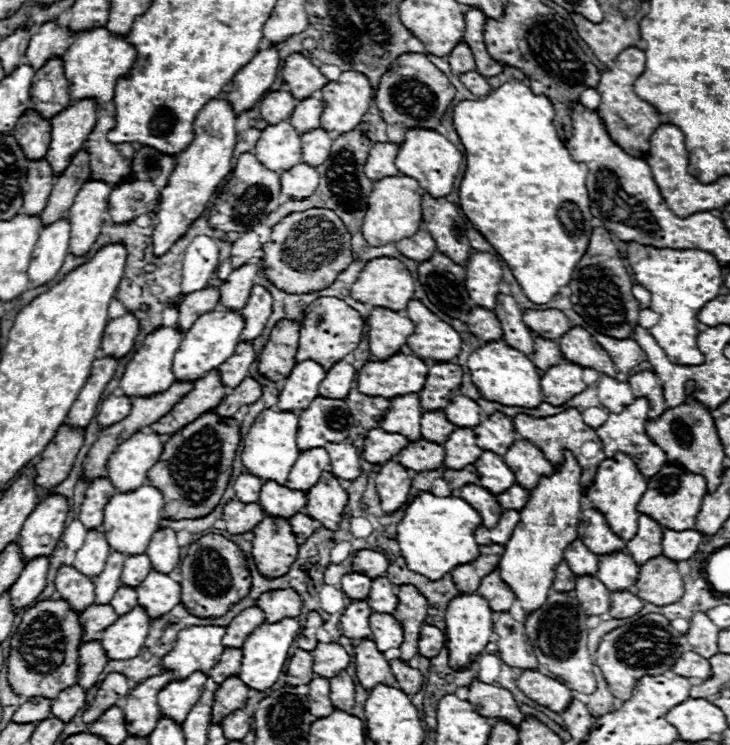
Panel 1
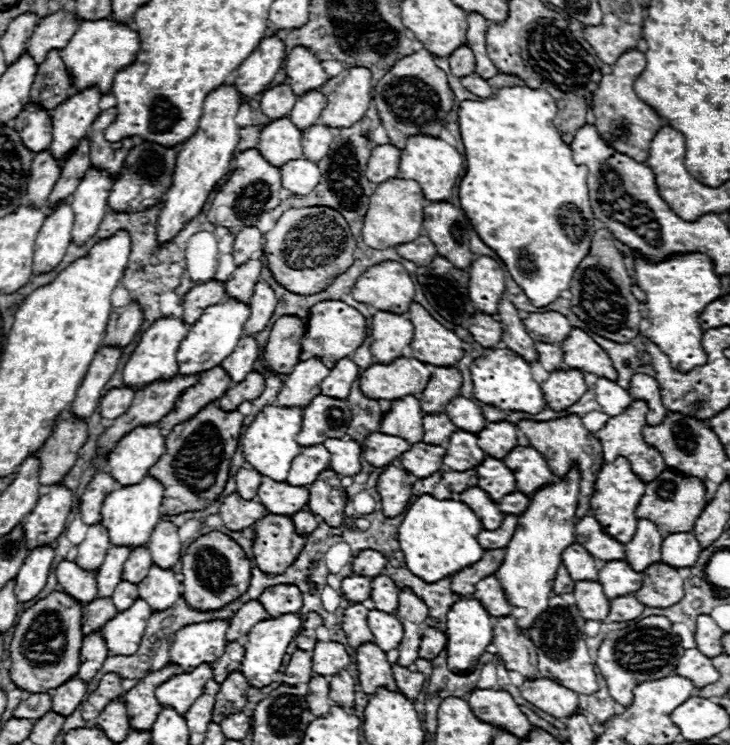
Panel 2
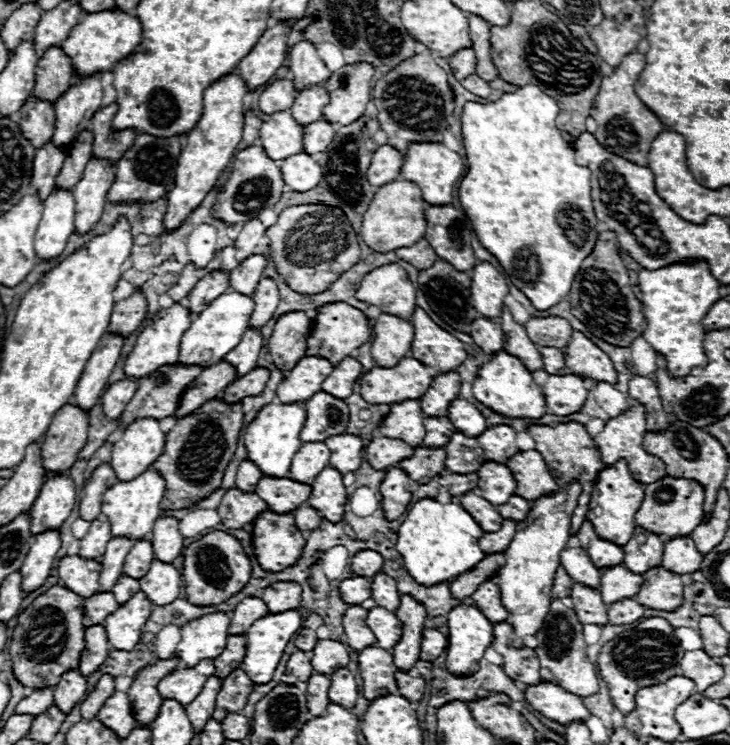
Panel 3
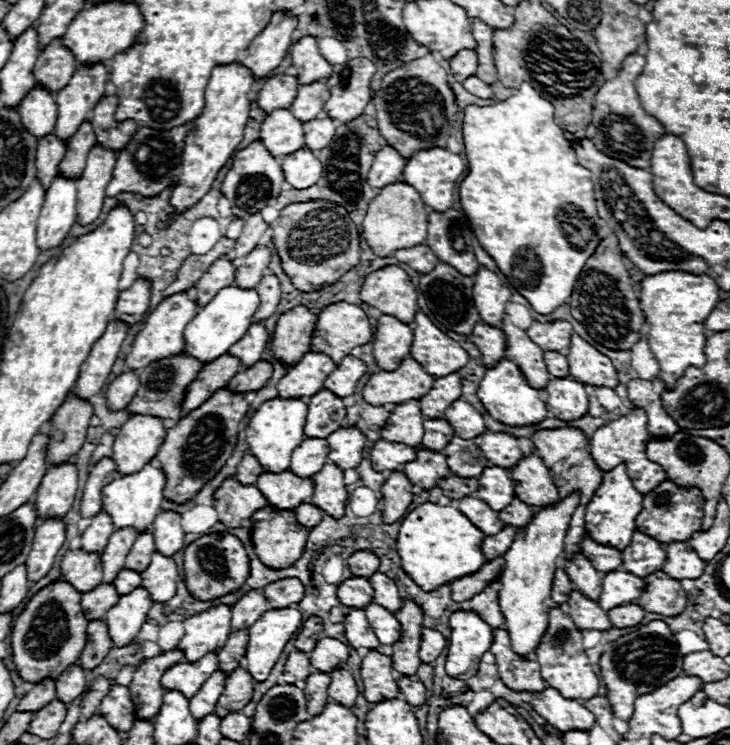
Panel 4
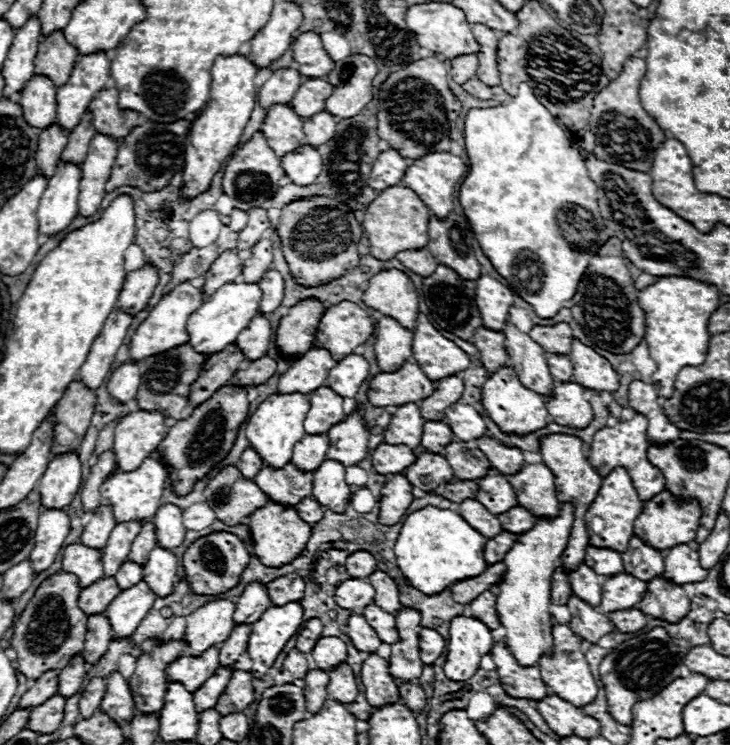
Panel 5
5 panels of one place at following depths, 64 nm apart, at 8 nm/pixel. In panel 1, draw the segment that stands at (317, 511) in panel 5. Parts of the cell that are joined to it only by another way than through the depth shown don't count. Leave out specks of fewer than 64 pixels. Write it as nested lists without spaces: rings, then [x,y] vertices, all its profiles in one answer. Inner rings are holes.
[[[298,512],[298,516],[294,516],[294,520],[290,520],[290,528],[292,528],[294,536],[296,536],[300,542],[304,542],[306,538],[310,538],[312,532],[314,532],[318,526],[320,526],[320,524],[318,524],[316,520],[312,520],[310,516],[306,516],[306,514],[302,514],[302,512]]]

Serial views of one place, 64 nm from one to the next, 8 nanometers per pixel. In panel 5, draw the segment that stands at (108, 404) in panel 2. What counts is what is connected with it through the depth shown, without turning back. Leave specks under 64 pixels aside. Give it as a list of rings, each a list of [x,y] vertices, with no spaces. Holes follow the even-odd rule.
[[[128,362],[128,364],[122,364],[120,368],[116,368],[114,374],[110,376],[110,380],[108,380],[108,394],[116,402],[124,404],[124,402],[136,398],[138,386],[140,386],[138,364]]]

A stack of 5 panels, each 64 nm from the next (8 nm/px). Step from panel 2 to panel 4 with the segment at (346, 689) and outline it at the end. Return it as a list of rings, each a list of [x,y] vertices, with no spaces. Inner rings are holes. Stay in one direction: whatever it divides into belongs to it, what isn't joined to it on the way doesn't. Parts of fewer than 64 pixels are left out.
[[[338,668],[338,670],[330,672],[330,678],[332,678],[332,682],[328,686],[328,696],[334,702],[350,708],[356,702],[356,696],[358,696],[358,688],[356,688],[352,672],[348,672],[344,668]]]

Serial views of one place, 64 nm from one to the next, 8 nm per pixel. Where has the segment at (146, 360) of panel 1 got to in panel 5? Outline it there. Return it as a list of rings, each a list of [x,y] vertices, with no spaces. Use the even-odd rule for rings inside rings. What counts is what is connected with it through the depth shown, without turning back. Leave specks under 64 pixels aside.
[[[190,282],[180,284],[178,288],[174,288],[170,294],[166,294],[148,314],[148,318],[140,324],[140,328],[134,332],[132,340],[130,340],[130,360],[132,362],[140,362],[146,356],[154,356],[158,352],[166,352],[170,348],[176,348],[178,344],[186,344],[188,342],[188,332],[186,332],[186,322],[190,318],[192,312],[196,312],[200,308],[200,304],[204,302],[204,296],[198,288],[194,288]]]

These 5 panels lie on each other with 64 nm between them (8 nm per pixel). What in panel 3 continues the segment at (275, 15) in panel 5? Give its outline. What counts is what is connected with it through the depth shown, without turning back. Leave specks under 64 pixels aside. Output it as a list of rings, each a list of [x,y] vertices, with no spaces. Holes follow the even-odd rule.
[[[280,22],[274,28],[268,28],[260,36],[258,44],[250,50],[250,54],[240,60],[236,70],[238,70],[238,76],[242,76],[250,92],[268,84],[272,76],[276,74],[276,70],[286,60],[286,54],[288,54],[288,46],[286,46],[288,34],[286,32],[288,30],[290,26],[280,24]]]

